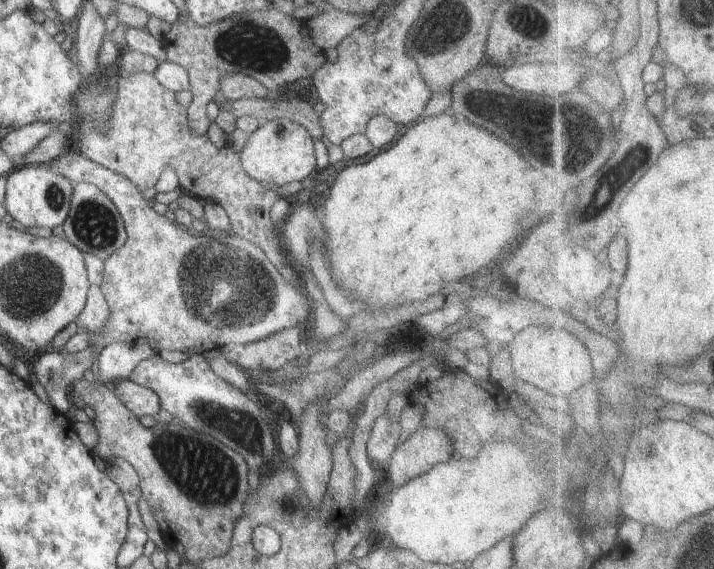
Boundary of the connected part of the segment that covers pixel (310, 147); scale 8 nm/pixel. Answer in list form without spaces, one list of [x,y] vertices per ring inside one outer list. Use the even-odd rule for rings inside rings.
[[[283,117],[268,121],[249,134],[239,155],[248,176],[274,188],[300,182],[317,169],[313,136],[302,125]]]

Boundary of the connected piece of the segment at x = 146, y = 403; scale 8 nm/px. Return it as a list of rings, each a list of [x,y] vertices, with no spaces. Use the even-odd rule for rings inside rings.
[[[129,378],[114,382],[114,386],[115,395],[134,416],[158,416],[161,406],[159,396],[155,392]]]

